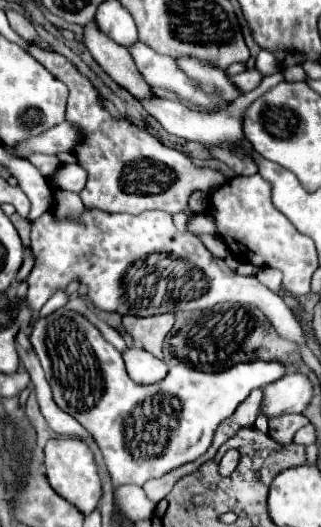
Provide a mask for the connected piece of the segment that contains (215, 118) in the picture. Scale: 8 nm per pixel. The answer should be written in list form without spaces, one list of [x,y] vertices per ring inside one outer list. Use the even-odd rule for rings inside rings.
[[[275,73],[271,77],[265,77],[263,83],[251,91],[251,93],[245,93],[241,97],[237,97],[233,103],[229,103],[223,111],[217,111],[217,113],[207,113],[207,111],[191,111],[189,107],[177,103],[177,101],[171,101],[171,99],[151,99],[151,101],[141,101],[141,105],[163,125],[165,131],[169,131],[171,135],[177,135],[181,139],[187,139],[187,141],[195,141],[195,143],[201,143],[201,145],[209,145],[209,147],[217,147],[221,143],[233,143],[233,147],[241,147],[241,143],[245,141],[245,135],[243,135],[243,111],[245,107],[251,105],[253,99],[257,99],[259,95],[263,95],[271,85],[277,85],[277,81],[283,81],[283,75],[281,73]]]

